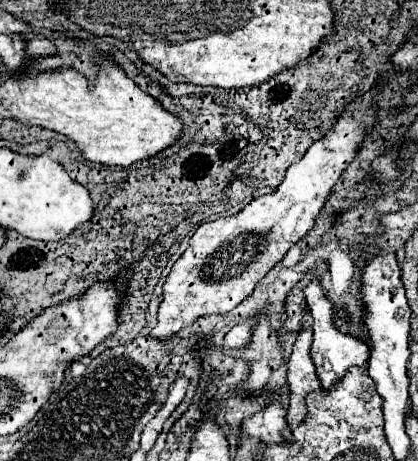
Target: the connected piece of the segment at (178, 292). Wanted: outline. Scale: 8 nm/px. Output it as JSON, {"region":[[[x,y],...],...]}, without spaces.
{"region":[[[379,90],[367,92],[345,108],[335,126],[307,154],[287,168],[285,180],[273,194],[251,200],[239,214],[201,224],[191,236],[189,248],[175,262],[163,284],[163,302],[159,306],[159,322],[151,336],[165,338],[205,314],[225,314],[241,304],[259,284],[259,280],[297,244],[315,224],[319,210],[325,204],[333,184],[355,158],[363,136],[375,120],[373,96]]]}

